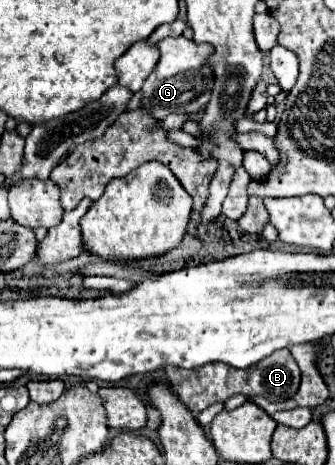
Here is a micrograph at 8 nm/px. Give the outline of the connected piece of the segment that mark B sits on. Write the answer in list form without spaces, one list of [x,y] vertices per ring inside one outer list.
[[[288,349],[274,351],[274,355],[258,361],[254,367],[248,367],[246,371],[238,371],[234,367],[226,367],[226,363],[206,363],[202,367],[196,367],[194,371],[186,371],[180,367],[166,367],[166,377],[172,385],[172,389],[178,393],[178,397],[186,403],[186,407],[198,415],[206,407],[210,407],[216,401],[226,401],[228,397],[242,393],[246,397],[250,395],[262,395],[268,401],[286,401],[296,395],[300,385],[300,369],[290,355]]]

